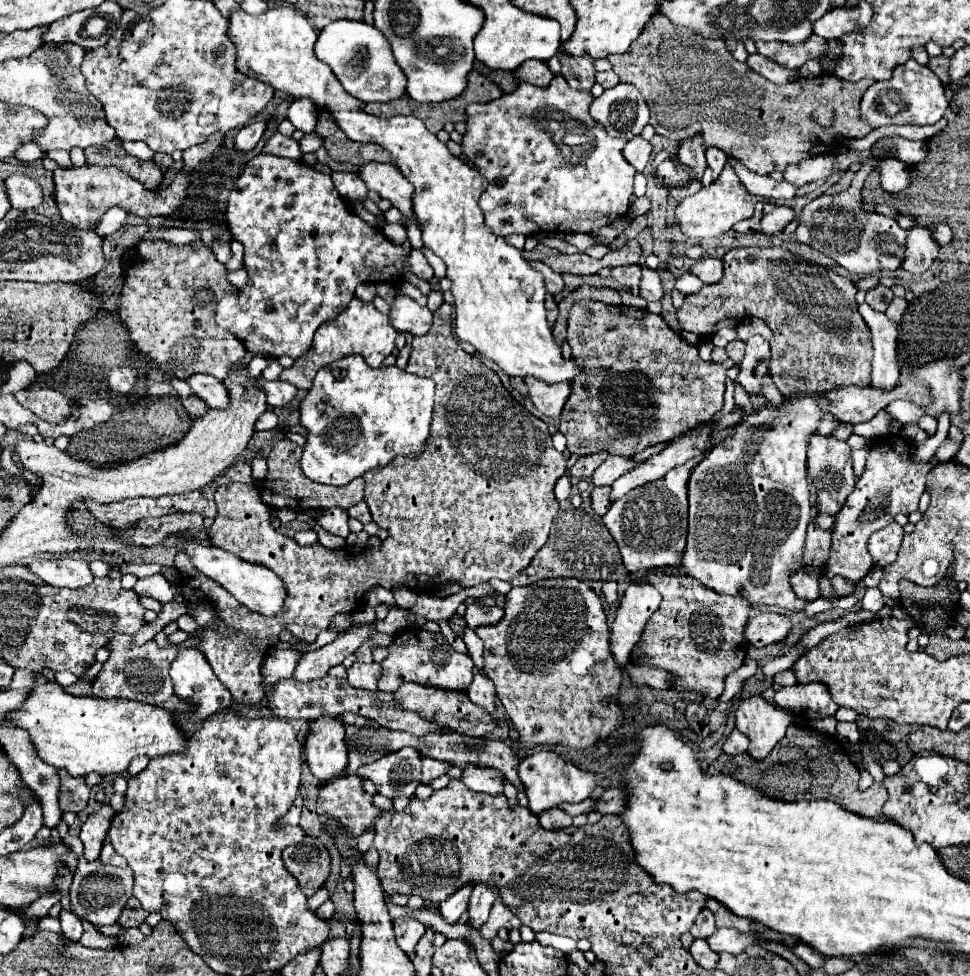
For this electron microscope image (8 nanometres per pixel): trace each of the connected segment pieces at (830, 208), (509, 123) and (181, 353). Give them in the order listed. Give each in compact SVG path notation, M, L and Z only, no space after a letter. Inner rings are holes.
M843 192L833 196L821 194L819 198L807 202L799 214L795 240L799 244L811 246L813 250L819 250L821 254L827 254L851 274L897 270L903 262L907 232L893 218L887 218L877 212L865 212L855 202L851 210L847 210L843 196Z
M559 74L547 88L521 82L517 90L503 94L497 100L467 106L467 130L463 134L461 148L463 156L489 180L479 206L485 214L485 224L495 236L531 236L557 230L561 234L589 234L625 216L631 204L629 198L633 194L635 176L635 168L623 156L627 140L609 136L605 128L591 118L591 102L593 94L589 90L573 90Z
M141 240L137 244L137 262L127 274L117 312L129 326L135 348L151 356L167 374L185 380L185 376L207 372L217 380L223 380L229 366L245 356L241 340L215 322L217 300L221 296L227 296L227 292L231 290L235 290L235 286L227 280L227 268L217 262L213 250L207 248L201 240L185 246L177 246L165 240Z

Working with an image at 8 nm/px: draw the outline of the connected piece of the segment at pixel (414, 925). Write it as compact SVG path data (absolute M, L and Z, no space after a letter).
M401 918L395 924L395 934L397 934L397 944L407 952L415 952L415 946L419 942L419 938L425 934L425 926L415 920L415 918Z

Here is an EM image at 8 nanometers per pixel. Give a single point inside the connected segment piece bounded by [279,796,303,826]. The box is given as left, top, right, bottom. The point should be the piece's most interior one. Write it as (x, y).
(292, 817)

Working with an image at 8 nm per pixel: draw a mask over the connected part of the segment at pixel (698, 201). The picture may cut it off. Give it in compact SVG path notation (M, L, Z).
M725 164L723 172L713 184L701 188L693 196L687 196L677 206L675 216L677 216L677 224L683 230L683 234L691 238L713 238L713 236L721 236L723 232L731 230L733 224L737 224L739 220L749 218L755 210L755 202L757 202L757 196L749 194L747 188L739 182L735 168L731 164Z

